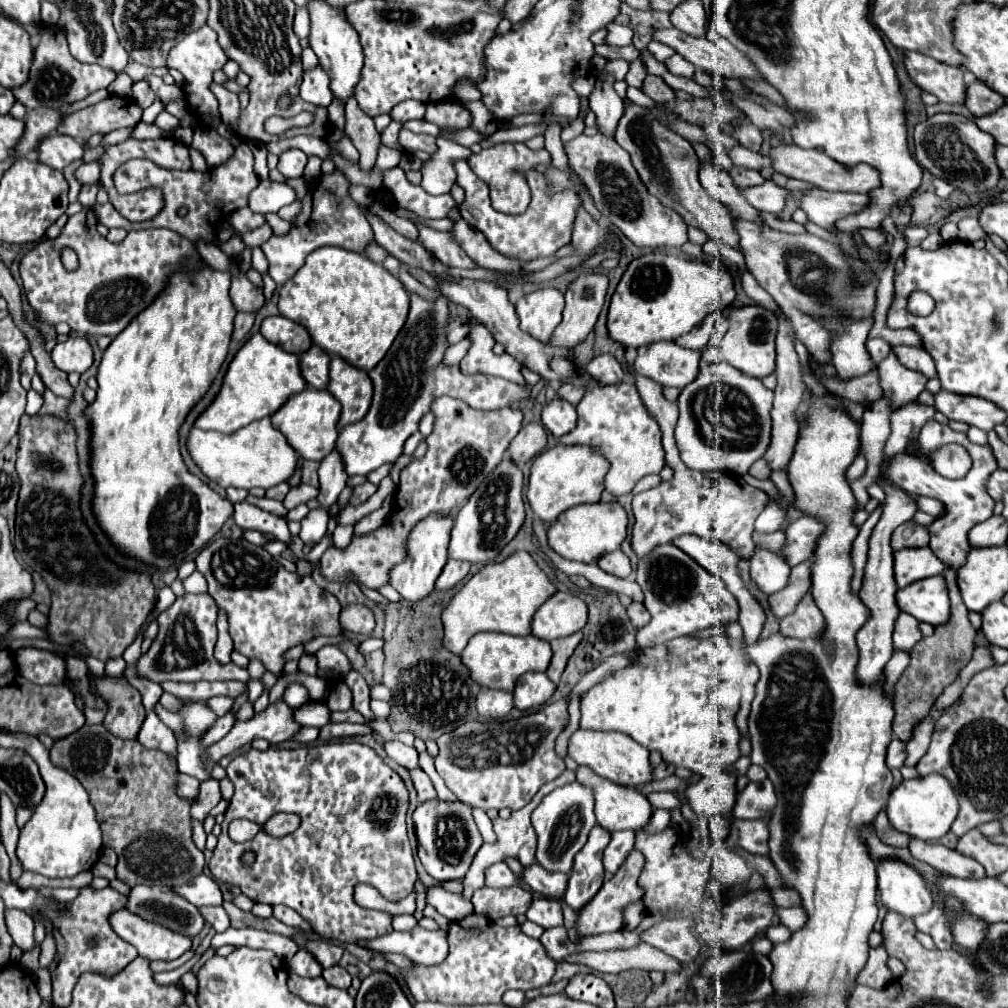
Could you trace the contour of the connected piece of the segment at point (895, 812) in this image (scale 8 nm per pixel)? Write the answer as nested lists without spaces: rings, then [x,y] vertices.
[[[932,773],[928,777],[914,777],[914,779],[902,781],[890,793],[886,813],[888,813],[890,823],[898,831],[902,831],[910,837],[918,837],[922,841],[936,841],[950,831],[950,827],[958,815],[958,799],[956,799],[954,789],[948,783],[948,779],[944,779],[938,773]]]

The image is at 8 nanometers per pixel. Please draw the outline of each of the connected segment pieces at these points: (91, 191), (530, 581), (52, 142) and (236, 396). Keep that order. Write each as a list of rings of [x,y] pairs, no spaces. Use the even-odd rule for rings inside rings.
[[[97,184],[83,185],[78,196],[78,201],[84,207],[92,207],[96,203],[97,193]]]
[[[518,551],[502,563],[486,565],[454,595],[452,603],[444,609],[444,645],[448,651],[460,655],[468,645],[468,639],[480,631],[530,635],[536,609],[554,593],[554,583],[526,551]]]
[[[52,133],[48,135],[48,139],[40,143],[40,161],[54,169],[64,169],[72,161],[82,159],[82,155],[84,155],[82,145],[66,135]]]
[[[260,333],[252,335],[232,359],[220,393],[212,405],[198,417],[198,429],[214,429],[220,433],[236,433],[252,421],[272,417],[292,395],[304,391],[308,383],[300,373],[300,357],[286,353],[280,347],[266,341]]]

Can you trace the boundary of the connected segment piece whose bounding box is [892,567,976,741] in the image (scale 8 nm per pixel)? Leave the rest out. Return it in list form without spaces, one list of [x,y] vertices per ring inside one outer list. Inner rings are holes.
[[[944,569],[944,577],[948,583],[948,591],[950,591],[950,601],[952,601],[952,617],[950,623],[936,627],[932,637],[924,637],[922,641],[918,641],[912,649],[910,649],[910,665],[906,667],[906,671],[900,675],[896,687],[894,687],[894,709],[896,709],[896,717],[894,717],[894,735],[902,741],[908,741],[916,723],[920,723],[920,719],[924,719],[924,715],[928,715],[928,711],[932,709],[936,697],[950,685],[956,681],[960,669],[964,669],[968,665],[968,661],[972,659],[972,651],[974,651],[974,637],[976,637],[976,629],[970,625],[968,621],[968,609],[960,597],[960,589],[956,583],[956,571],[952,569]]]

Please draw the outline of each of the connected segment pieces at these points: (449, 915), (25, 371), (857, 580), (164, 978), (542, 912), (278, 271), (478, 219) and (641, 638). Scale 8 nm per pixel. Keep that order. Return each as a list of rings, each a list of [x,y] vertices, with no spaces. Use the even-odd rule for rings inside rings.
[[[432,887],[426,893],[426,901],[446,919],[450,921],[458,921],[466,915],[470,915],[472,903],[463,898],[462,893],[450,893],[444,887]]]
[[[24,353],[24,357],[22,357],[22,361],[20,361],[20,383],[22,383],[22,387],[26,389],[26,391],[30,391],[30,381],[32,381],[32,377],[34,377],[34,359],[32,359],[32,355],[30,353]]]
[[[878,505],[870,517],[866,519],[866,523],[860,527],[860,533],[854,541],[854,547],[852,547],[852,561],[854,561],[854,579],[852,579],[852,589],[854,593],[860,591],[860,583],[862,583],[862,577],[864,577],[864,563],[866,563],[866,553],[868,553],[868,539],[870,539],[870,533],[874,529],[874,525],[878,523],[880,519],[880,513],[882,513],[882,505]]]
[[[202,954],[195,955],[191,960],[187,961],[185,964],[183,964],[182,966],[180,966],[177,969],[174,969],[171,971],[154,973],[154,975],[153,975],[154,980],[159,985],[176,984],[180,980],[182,975],[191,971],[191,969],[196,964],[196,962],[199,961],[201,956],[202,956]]]
[[[534,899],[532,907],[526,911],[528,921],[544,927],[544,929],[552,929],[562,925],[562,907],[560,903],[548,903],[548,901],[540,901]]]
[[[334,171],[332,175],[322,175],[316,183],[308,187],[306,197],[302,199],[302,213],[292,223],[292,229],[286,237],[272,235],[264,245],[262,251],[268,259],[268,273],[276,281],[278,287],[282,287],[292,275],[304,265],[304,259],[318,247],[324,245],[336,245],[344,247],[348,251],[364,253],[366,245],[372,241],[372,227],[362,211],[348,193],[350,183],[342,179],[340,171]]]
[[[456,161],[456,183],[466,191],[464,205],[460,205],[462,218],[476,227],[476,230],[482,231],[488,243],[496,251],[508,257],[516,257],[520,261],[530,261],[536,257],[550,257],[554,255],[560,247],[570,243],[570,231],[572,231],[572,217],[576,215],[578,207],[578,197],[572,195],[572,191],[564,191],[562,195],[550,197],[546,193],[548,183],[544,183],[544,175],[538,171],[526,171],[528,187],[532,191],[532,201],[522,215],[504,215],[488,207],[488,185],[474,175],[470,165],[466,161]]]
[[[670,543],[658,545],[648,555],[638,559],[636,583],[642,587],[644,607],[650,613],[650,623],[638,629],[636,635],[640,647],[658,645],[664,641],[664,637],[682,637],[686,635],[686,629],[688,633],[694,633],[716,623],[738,619],[738,603],[726,585]],[[654,613],[660,617],[652,617]]]

